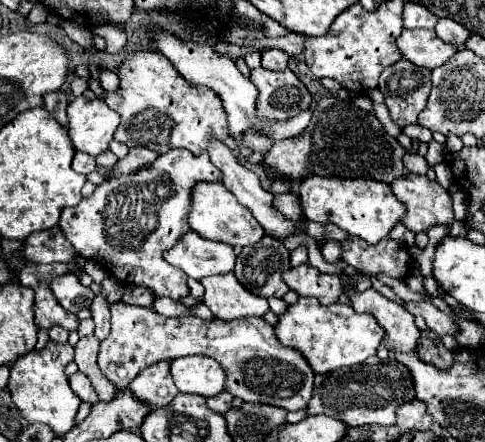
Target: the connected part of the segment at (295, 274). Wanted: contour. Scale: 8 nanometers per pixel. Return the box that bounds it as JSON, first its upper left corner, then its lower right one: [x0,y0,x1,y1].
[284,264,342,304]

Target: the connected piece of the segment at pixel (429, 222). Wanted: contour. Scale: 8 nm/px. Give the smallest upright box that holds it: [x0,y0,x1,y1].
[390,174,452,232]

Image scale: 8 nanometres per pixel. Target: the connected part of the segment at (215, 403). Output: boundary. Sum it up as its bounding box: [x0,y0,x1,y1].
[206,394,232,414]

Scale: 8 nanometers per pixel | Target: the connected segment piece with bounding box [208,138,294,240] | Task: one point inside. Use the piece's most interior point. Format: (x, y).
(243, 183)

